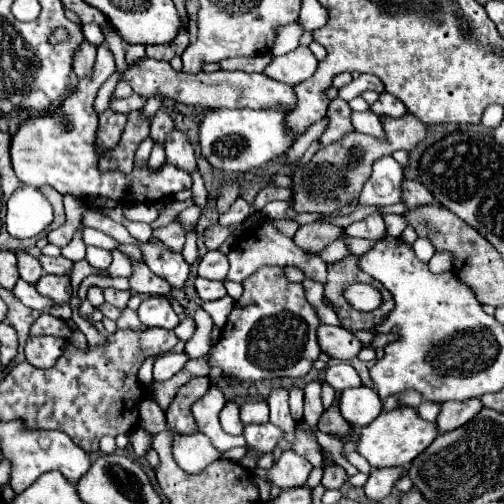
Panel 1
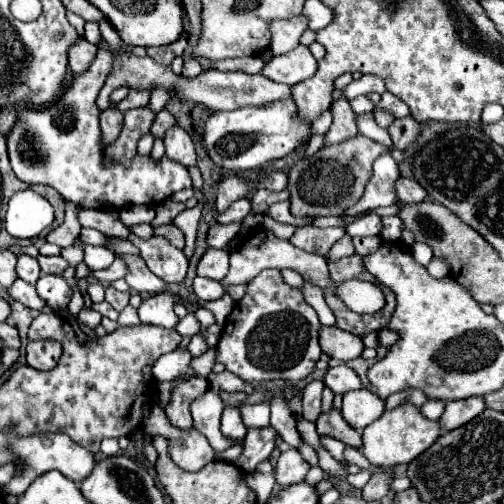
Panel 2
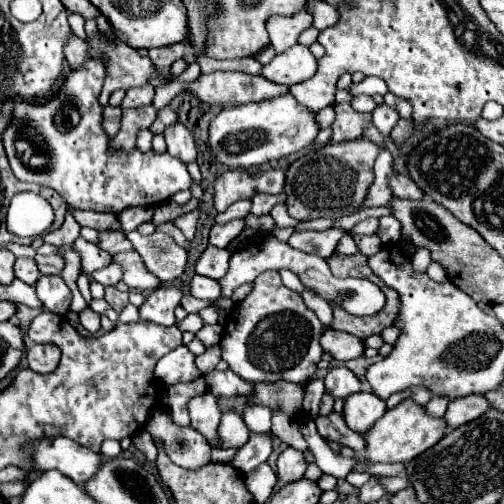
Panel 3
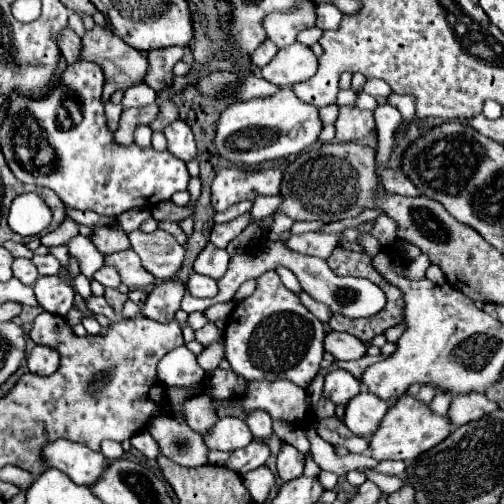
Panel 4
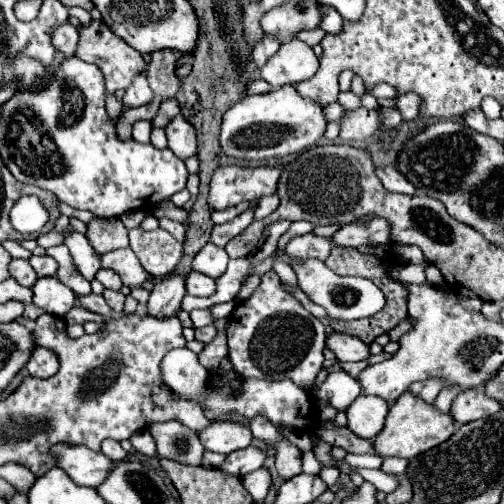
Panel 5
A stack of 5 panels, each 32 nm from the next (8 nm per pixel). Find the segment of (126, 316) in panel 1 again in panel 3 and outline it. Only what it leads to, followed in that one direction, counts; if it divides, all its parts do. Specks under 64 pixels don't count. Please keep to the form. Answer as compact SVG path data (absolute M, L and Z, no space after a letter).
M126 304L126 308L120 312L120 318L118 318L118 322L138 322L138 318L140 318L140 314L138 314L138 308L134 306L134 304Z

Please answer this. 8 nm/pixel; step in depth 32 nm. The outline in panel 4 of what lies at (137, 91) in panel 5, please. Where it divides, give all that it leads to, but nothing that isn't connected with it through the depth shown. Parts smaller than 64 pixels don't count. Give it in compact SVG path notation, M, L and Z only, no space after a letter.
M136 82L134 86L130 86L122 98L122 106L124 108L134 108L134 106L148 106L156 100L156 92L144 82Z

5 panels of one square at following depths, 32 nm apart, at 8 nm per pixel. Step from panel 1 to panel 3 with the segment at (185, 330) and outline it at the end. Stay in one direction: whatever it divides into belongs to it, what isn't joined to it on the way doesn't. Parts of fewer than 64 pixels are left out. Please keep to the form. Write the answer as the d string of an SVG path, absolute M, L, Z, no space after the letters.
M188 314L180 324L178 324L178 328L182 330L182 332L192 332L192 334L196 334L200 328L204 326L204 322L202 322L202 318L200 318L200 314Z

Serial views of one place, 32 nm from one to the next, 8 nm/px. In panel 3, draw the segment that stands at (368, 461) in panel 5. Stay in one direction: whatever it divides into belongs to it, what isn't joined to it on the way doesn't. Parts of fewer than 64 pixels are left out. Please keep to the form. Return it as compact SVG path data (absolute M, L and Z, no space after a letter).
M302 420L300 422L300 432L304 434L308 446L310 446L310 452L314 454L314 462L326 472L326 474L332 474L336 478L346 478L348 472L354 468L354 466L360 466L358 458L344 458L340 454L334 454L334 450L320 438L320 434L316 432L316 426L312 420Z

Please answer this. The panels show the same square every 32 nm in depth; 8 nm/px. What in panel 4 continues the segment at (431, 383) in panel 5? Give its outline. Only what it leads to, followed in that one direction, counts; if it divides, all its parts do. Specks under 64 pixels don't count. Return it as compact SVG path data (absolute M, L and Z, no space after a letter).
M422 384L420 386L420 390L416 392L416 398L420 400L420 402L424 402L424 404L430 404L432 402L432 398L436 396L436 386L434 384Z

